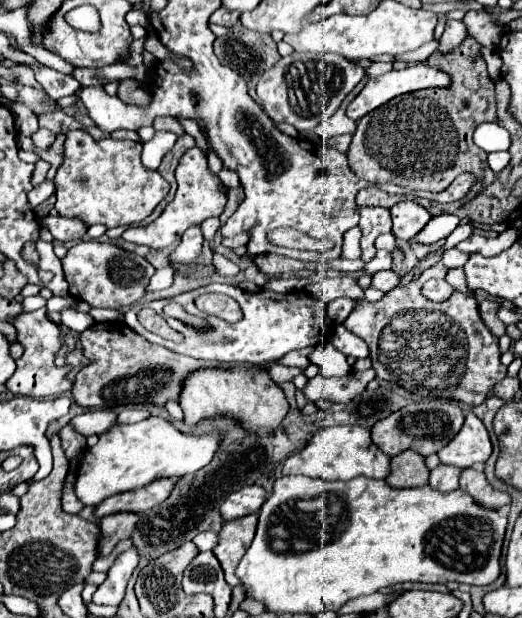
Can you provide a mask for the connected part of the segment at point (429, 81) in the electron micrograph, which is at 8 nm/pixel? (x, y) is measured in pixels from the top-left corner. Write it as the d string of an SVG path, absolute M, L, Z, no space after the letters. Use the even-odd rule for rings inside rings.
M415 63L405 69L391 69L389 73L367 81L361 93L349 103L347 117L357 121L397 95L413 93L417 89L449 87L449 85L451 85L451 77L445 71L437 67L429 67L425 63Z

